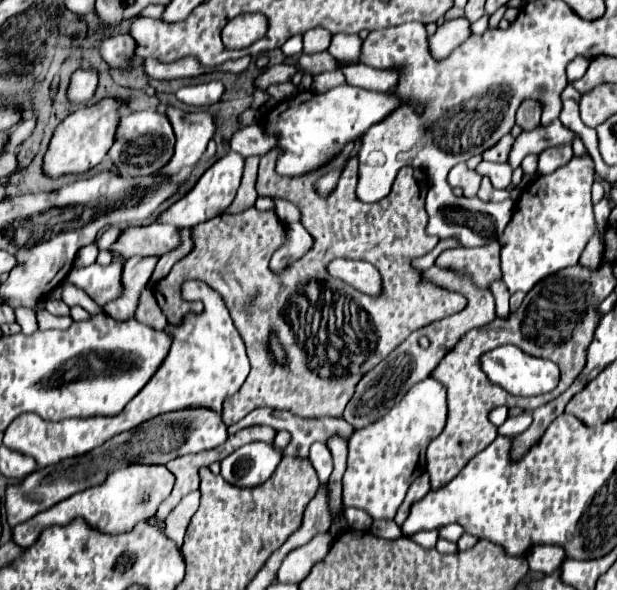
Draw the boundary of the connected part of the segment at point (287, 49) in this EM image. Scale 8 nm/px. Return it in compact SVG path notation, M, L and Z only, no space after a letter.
M295 35L288 39L281 47L282 52L286 57L291 57L302 53L303 39L302 35Z

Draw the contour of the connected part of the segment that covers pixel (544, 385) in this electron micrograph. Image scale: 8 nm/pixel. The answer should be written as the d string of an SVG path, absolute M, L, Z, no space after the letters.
M502 345L502 347L496 347L496 349L488 351L486 355L482 355L482 369L492 383L496 383L496 385L504 387L508 393L520 395L520 397L534 397L534 395L548 393L560 381L560 371L558 371L556 363L552 363L548 359L538 359L538 357L526 355L514 345Z

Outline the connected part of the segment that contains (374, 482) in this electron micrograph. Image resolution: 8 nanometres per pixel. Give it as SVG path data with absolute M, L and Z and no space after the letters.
M428 377L412 385L384 419L356 429L348 439L348 467L342 479L344 507L364 509L372 519L394 519L408 487L426 471L426 447L442 433L446 415L446 389Z

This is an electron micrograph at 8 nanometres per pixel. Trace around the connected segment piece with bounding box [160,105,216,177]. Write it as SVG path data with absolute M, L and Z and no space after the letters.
M166 105L166 117L176 133L176 153L170 163L160 171L168 177L176 177L180 169L194 167L206 151L210 139L216 133L214 115L208 111L182 111Z

